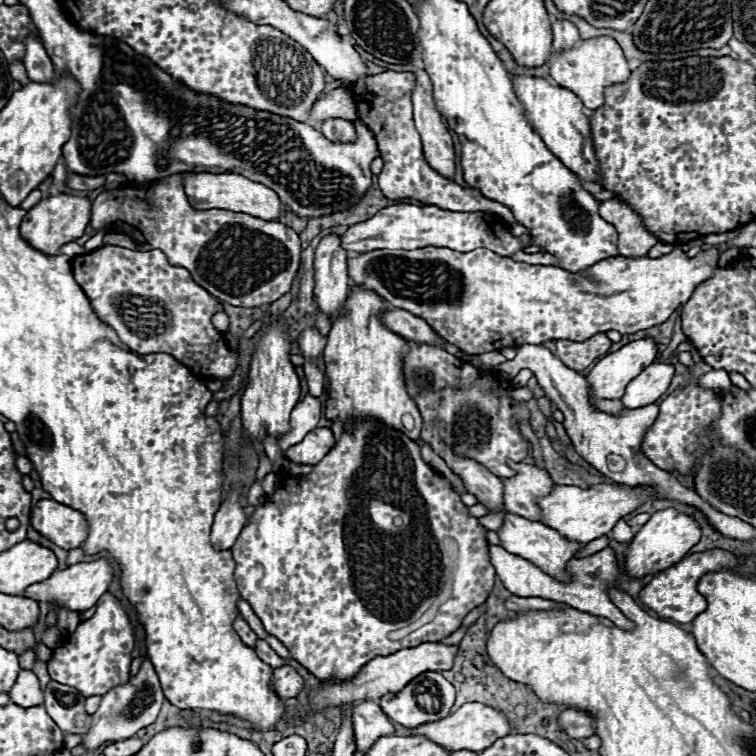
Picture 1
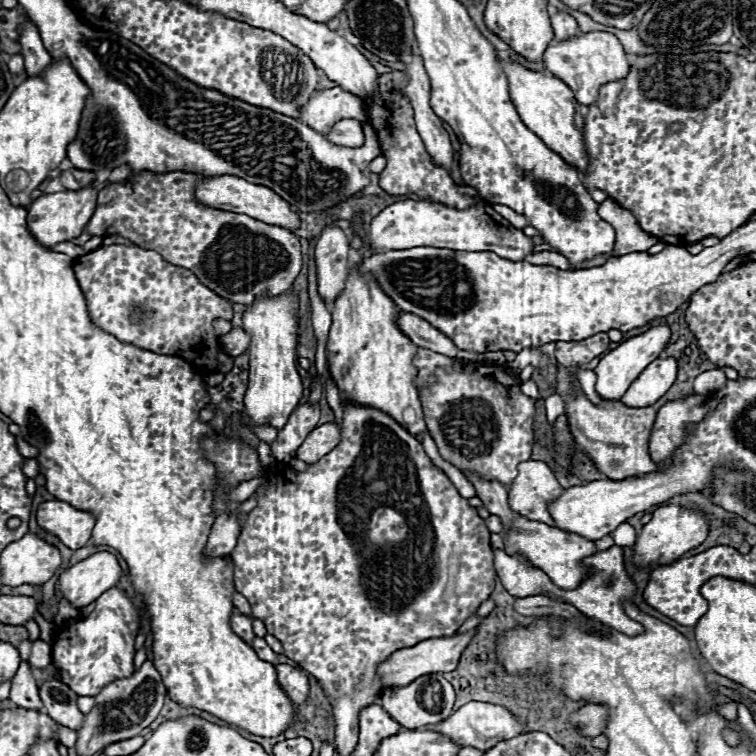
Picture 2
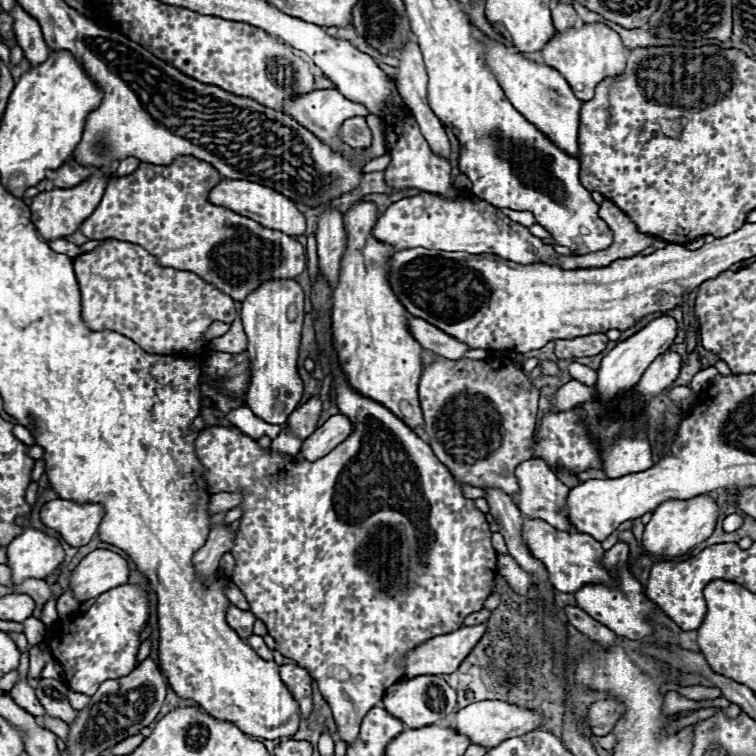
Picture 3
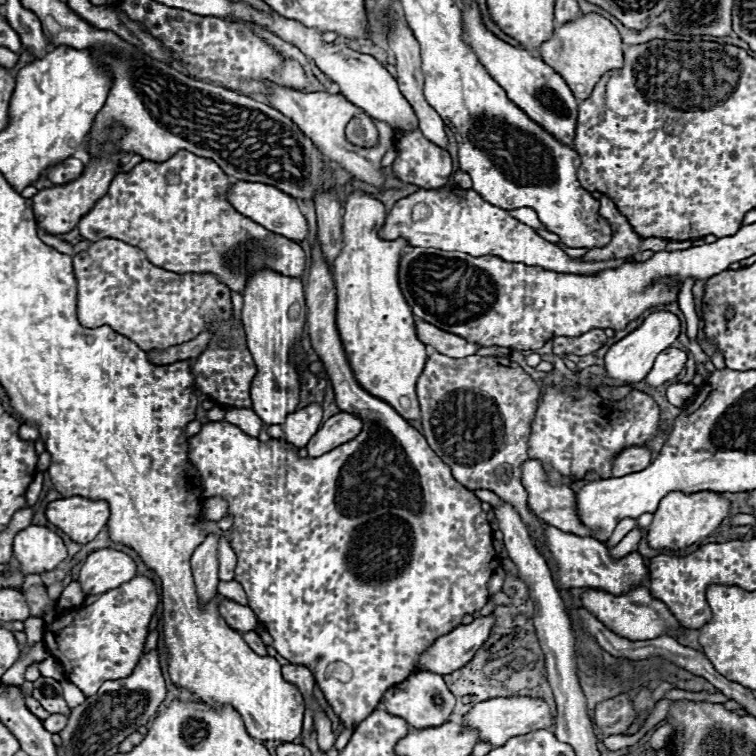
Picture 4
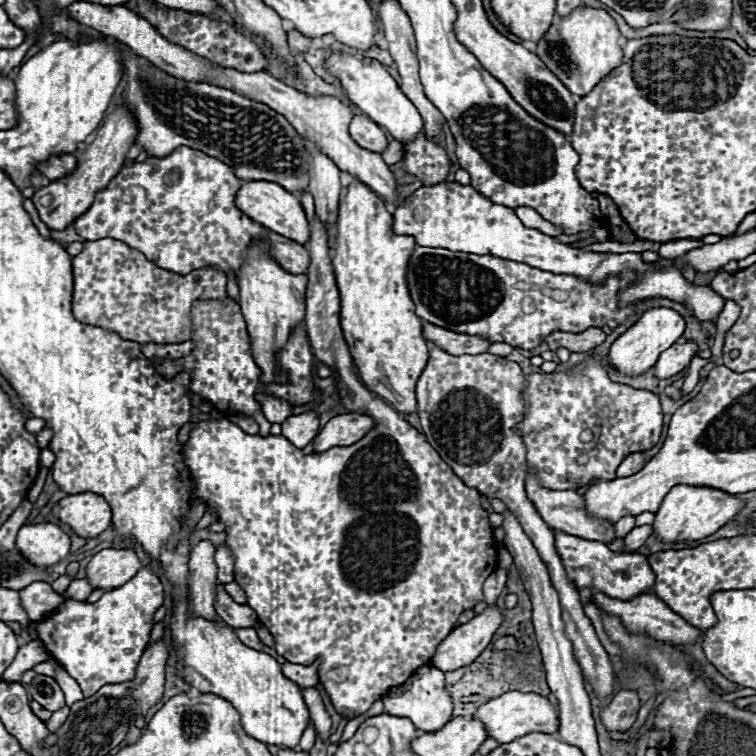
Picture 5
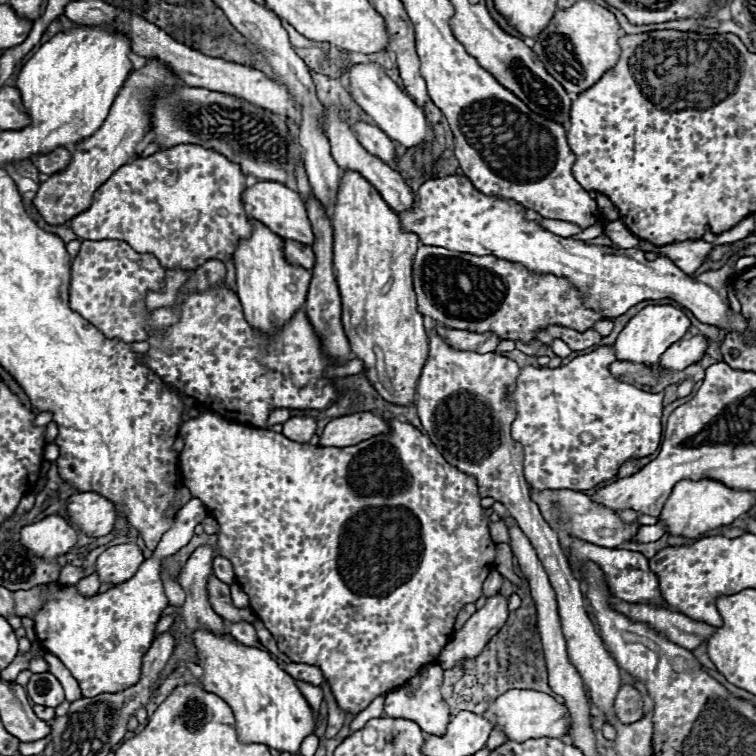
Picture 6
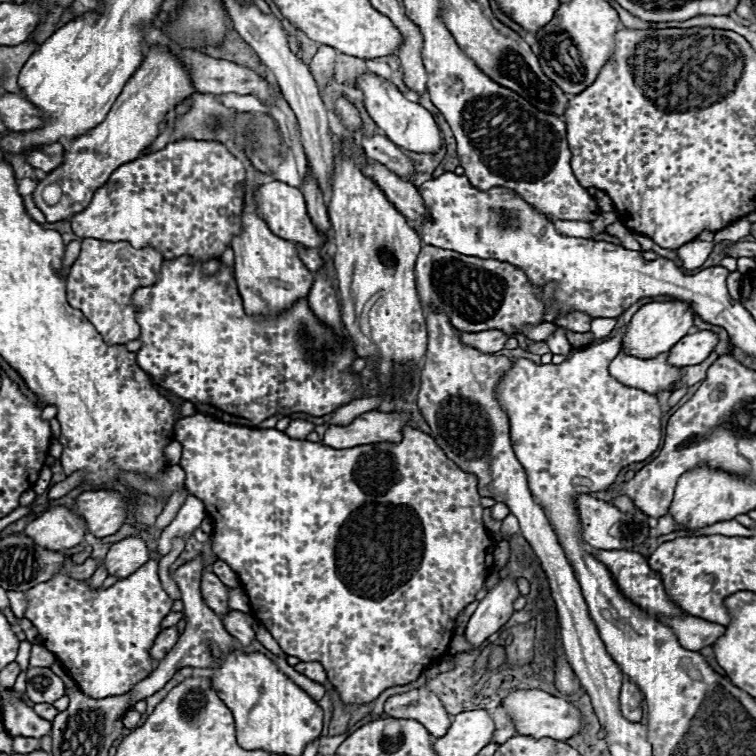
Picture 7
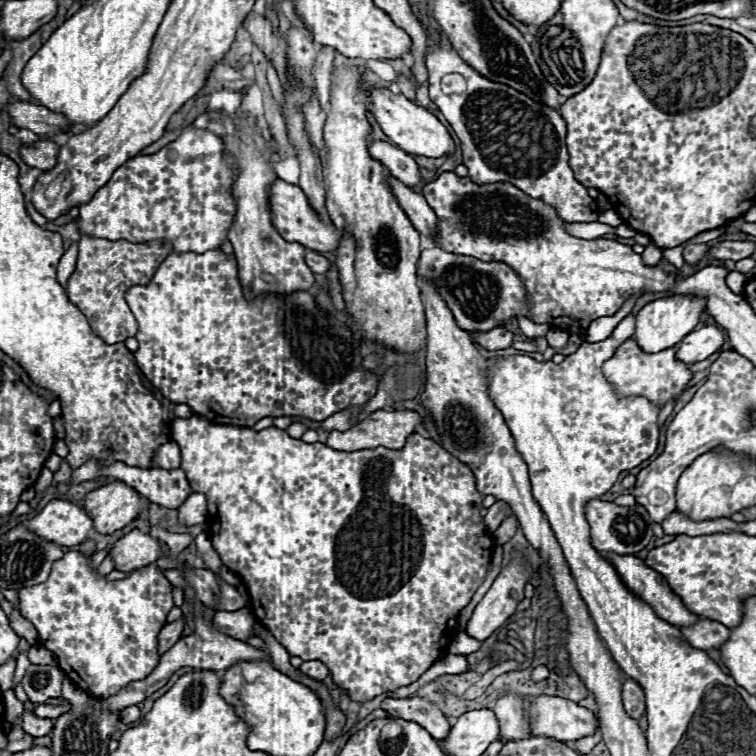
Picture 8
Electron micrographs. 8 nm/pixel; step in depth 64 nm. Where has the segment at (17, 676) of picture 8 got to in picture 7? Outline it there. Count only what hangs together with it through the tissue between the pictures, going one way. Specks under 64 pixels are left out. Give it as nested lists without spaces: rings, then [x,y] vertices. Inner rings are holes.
[[[22,640],[20,642],[20,650],[18,650],[18,656],[16,656],[16,662],[20,664],[20,668],[22,670],[28,670],[28,658],[30,658],[30,642],[26,642],[26,640]]]

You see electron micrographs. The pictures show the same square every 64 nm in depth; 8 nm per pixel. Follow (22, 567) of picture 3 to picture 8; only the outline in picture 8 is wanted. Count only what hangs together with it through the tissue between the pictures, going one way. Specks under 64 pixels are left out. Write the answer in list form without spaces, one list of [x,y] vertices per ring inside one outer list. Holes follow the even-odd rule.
[[[52,500],[28,522],[28,530],[32,534],[56,546],[68,548],[82,544],[92,528],[92,518],[84,512],[84,508],[66,500]]]

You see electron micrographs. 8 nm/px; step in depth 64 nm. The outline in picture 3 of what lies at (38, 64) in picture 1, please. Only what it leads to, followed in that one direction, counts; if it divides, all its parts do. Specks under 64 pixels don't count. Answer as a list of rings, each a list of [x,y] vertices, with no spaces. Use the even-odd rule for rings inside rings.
[[[14,6],[10,14],[14,16],[14,32],[16,32],[18,44],[24,50],[24,56],[30,62],[30,66],[38,66],[46,62],[50,56],[50,50],[42,38],[38,22],[30,18],[30,14],[26,14],[20,6]]]

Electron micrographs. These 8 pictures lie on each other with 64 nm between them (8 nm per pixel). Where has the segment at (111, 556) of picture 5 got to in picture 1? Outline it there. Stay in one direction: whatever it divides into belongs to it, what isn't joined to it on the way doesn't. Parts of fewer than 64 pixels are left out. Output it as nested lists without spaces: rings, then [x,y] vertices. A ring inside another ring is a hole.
[[[100,558],[96,562],[80,562],[80,564],[68,566],[66,570],[54,572],[44,582],[28,586],[22,596],[32,598],[36,602],[53,602],[58,608],[66,608],[66,610],[72,610],[72,612],[84,612],[84,610],[92,608],[100,600],[100,596],[108,590],[112,576],[114,576],[114,572],[112,572],[112,566],[106,558]]]

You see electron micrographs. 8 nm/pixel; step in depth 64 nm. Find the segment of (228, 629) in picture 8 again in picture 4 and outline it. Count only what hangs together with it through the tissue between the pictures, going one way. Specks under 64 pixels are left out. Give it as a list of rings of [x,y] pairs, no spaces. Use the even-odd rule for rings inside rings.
[[[252,630],[252,632],[246,632],[246,634],[242,634],[244,636],[244,640],[246,640],[246,644],[256,652],[256,654],[260,654],[260,656],[268,656],[268,652],[266,652],[266,644],[262,642],[262,638]]]

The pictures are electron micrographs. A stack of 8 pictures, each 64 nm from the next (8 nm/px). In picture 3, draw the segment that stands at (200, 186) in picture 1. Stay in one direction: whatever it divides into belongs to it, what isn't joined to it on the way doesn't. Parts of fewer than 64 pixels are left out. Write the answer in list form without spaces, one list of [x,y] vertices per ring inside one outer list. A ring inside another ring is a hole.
[[[224,178],[224,180],[220,180],[208,192],[208,200],[212,204],[216,204],[216,206],[224,206],[228,210],[234,210],[240,216],[252,218],[252,220],[260,222],[266,228],[280,230],[280,232],[286,232],[290,236],[300,236],[306,230],[306,220],[304,220],[302,212],[298,212],[296,204],[290,202],[286,196],[278,194],[276,190],[270,190],[268,186],[262,186],[262,184],[254,184],[254,182],[246,182],[246,180],[230,180],[230,178]]]

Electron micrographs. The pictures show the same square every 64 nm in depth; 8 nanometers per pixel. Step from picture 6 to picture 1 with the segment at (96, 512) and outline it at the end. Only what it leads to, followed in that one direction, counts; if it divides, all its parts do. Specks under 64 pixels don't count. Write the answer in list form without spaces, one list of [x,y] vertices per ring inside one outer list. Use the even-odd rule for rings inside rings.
[[[40,500],[30,512],[30,524],[40,536],[64,550],[78,548],[88,534],[84,516],[54,500]]]

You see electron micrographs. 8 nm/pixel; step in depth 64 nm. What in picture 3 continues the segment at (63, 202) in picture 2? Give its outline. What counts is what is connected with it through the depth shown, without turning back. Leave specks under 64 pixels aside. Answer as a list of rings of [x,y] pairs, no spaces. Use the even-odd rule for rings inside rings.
[[[94,170],[94,174],[86,182],[82,182],[74,188],[56,188],[56,190],[40,192],[38,196],[34,196],[32,204],[30,204],[30,212],[32,212],[30,220],[36,226],[36,232],[48,242],[72,236],[80,228],[80,224],[96,210],[98,202],[102,200],[106,182],[108,182],[108,178],[104,178],[100,170]]]

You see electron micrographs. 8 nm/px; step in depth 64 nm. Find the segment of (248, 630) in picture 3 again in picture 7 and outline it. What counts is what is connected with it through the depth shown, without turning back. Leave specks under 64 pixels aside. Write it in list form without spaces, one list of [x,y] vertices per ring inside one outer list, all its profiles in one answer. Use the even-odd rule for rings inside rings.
[[[208,572],[202,574],[202,596],[206,598],[206,604],[216,612],[216,614],[228,614],[232,612],[228,608],[228,592],[230,588],[224,586],[216,574]]]

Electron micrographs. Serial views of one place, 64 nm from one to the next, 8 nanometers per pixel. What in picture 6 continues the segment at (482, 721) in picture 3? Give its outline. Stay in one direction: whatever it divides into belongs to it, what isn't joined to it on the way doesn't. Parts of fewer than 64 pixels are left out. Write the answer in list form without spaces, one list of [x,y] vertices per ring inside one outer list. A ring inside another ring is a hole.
[[[508,690],[494,700],[486,710],[486,718],[498,726],[508,740],[528,740],[528,738],[562,738],[568,732],[568,714],[564,704],[556,702],[552,696],[536,690]]]

